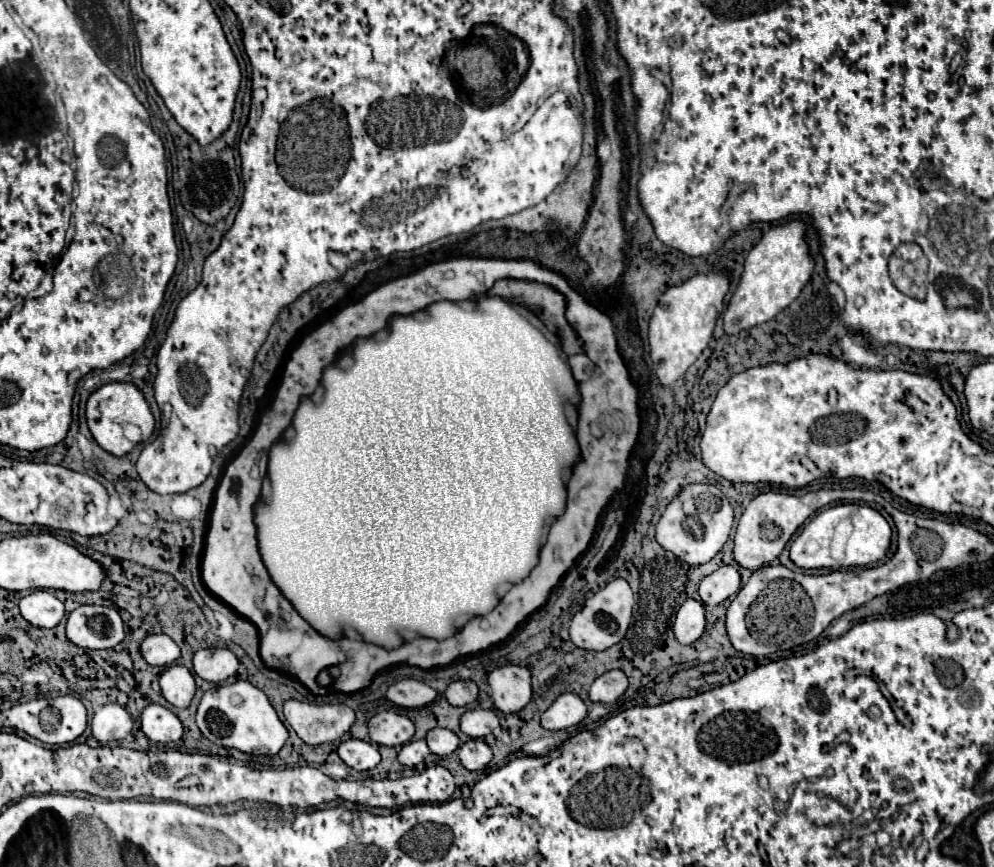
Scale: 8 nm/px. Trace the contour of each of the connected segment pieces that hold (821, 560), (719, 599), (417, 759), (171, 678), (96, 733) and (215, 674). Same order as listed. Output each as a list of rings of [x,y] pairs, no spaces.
[[[841,503],[815,515],[793,539],[789,551],[791,561],[801,569],[819,569],[819,567],[841,569],[873,565],[885,557],[889,547],[891,547],[891,527],[879,511],[867,505]]]
[[[723,565],[699,583],[699,597],[705,605],[719,605],[733,597],[741,587],[741,575],[735,567]]]
[[[421,739],[421,741],[411,741],[411,743],[405,743],[397,755],[399,763],[407,765],[407,767],[415,767],[419,765],[425,757],[429,755],[429,747],[427,743]]]
[[[183,665],[167,667],[161,673],[159,683],[161,683],[163,697],[173,707],[189,707],[189,703],[195,695],[195,679],[187,667],[183,667]]]
[[[117,703],[103,705],[95,711],[91,719],[91,731],[93,737],[99,743],[109,743],[109,741],[119,741],[127,737],[133,729],[131,715]]]
[[[201,649],[193,657],[195,673],[211,683],[221,683],[237,673],[237,657],[229,649]]]

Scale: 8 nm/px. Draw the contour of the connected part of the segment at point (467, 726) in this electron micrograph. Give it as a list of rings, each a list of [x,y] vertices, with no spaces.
[[[475,707],[465,711],[461,717],[461,731],[473,739],[481,739],[489,735],[495,727],[499,727],[499,719],[491,709]]]

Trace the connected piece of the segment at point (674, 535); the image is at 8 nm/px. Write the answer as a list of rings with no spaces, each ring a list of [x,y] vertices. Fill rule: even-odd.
[[[687,485],[665,509],[657,523],[655,539],[657,543],[675,553],[689,565],[703,565],[711,561],[725,541],[729,539],[733,527],[733,507],[727,497],[715,485]]]

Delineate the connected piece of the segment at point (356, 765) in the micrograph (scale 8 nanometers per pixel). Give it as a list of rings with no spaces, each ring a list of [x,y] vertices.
[[[361,739],[343,741],[337,751],[339,751],[339,757],[343,759],[343,763],[347,763],[355,771],[373,769],[381,761],[377,747],[373,743],[361,741]]]

